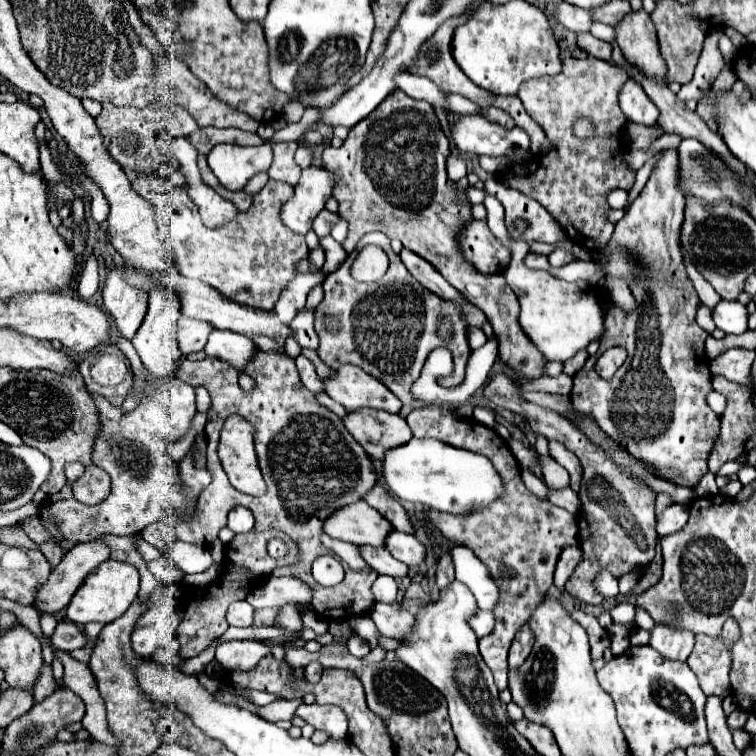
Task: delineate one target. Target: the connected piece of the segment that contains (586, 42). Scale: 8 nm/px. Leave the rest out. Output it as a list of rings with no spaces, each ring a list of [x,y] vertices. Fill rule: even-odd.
[[[579,32],[577,34],[577,46],[581,50],[585,50],[587,54],[595,56],[595,58],[601,58],[601,60],[611,60],[611,44],[591,36],[589,32]]]

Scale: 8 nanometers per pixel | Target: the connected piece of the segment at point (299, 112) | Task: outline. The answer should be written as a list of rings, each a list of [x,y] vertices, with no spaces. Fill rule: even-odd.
[[[291,102],[291,104],[285,106],[283,116],[285,116],[287,122],[299,122],[301,116],[303,116],[303,106],[299,102]]]

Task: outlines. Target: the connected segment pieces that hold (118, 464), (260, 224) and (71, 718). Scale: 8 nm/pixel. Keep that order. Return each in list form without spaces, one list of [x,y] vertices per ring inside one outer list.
[[[177,376],[155,382],[153,390],[155,392],[145,396],[143,404],[129,414],[119,406],[113,406],[107,398],[89,392],[99,416],[99,430],[91,448],[91,460],[111,476],[111,494],[101,504],[81,504],[74,498],[71,487],[83,475],[85,467],[79,462],[68,463],[65,466],[67,486],[57,494],[49,494],[39,508],[39,516],[55,522],[63,538],[71,542],[87,542],[95,540],[99,534],[133,536],[145,526],[165,520],[171,510],[179,510],[183,520],[193,518],[195,504],[187,502],[179,482],[179,466],[171,460],[169,446],[189,430],[189,422],[197,412],[195,390]]]
[[[139,174],[131,180],[131,186],[161,214],[165,206],[165,218],[169,220],[169,234],[165,242],[179,272],[187,278],[197,278],[209,284],[229,300],[271,312],[281,292],[293,280],[295,264],[309,256],[305,238],[291,234],[291,230],[285,230],[279,222],[279,206],[283,206],[293,190],[287,182],[269,180],[263,190],[253,196],[253,204],[247,212],[239,212],[231,222],[215,230],[201,222],[189,194],[183,188],[173,188],[169,180]]]
[[[57,688],[45,702],[31,708],[23,718],[15,720],[11,726],[7,726],[1,750],[35,750],[35,746],[43,746],[43,742],[51,742],[59,730],[63,730],[71,722],[79,722],[85,714],[83,700],[71,692],[69,688]]]

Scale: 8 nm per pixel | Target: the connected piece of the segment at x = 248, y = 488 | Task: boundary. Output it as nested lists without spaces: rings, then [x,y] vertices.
[[[239,416],[227,418],[219,442],[219,458],[235,490],[251,496],[261,496],[265,492],[253,448],[253,428],[247,420]]]

